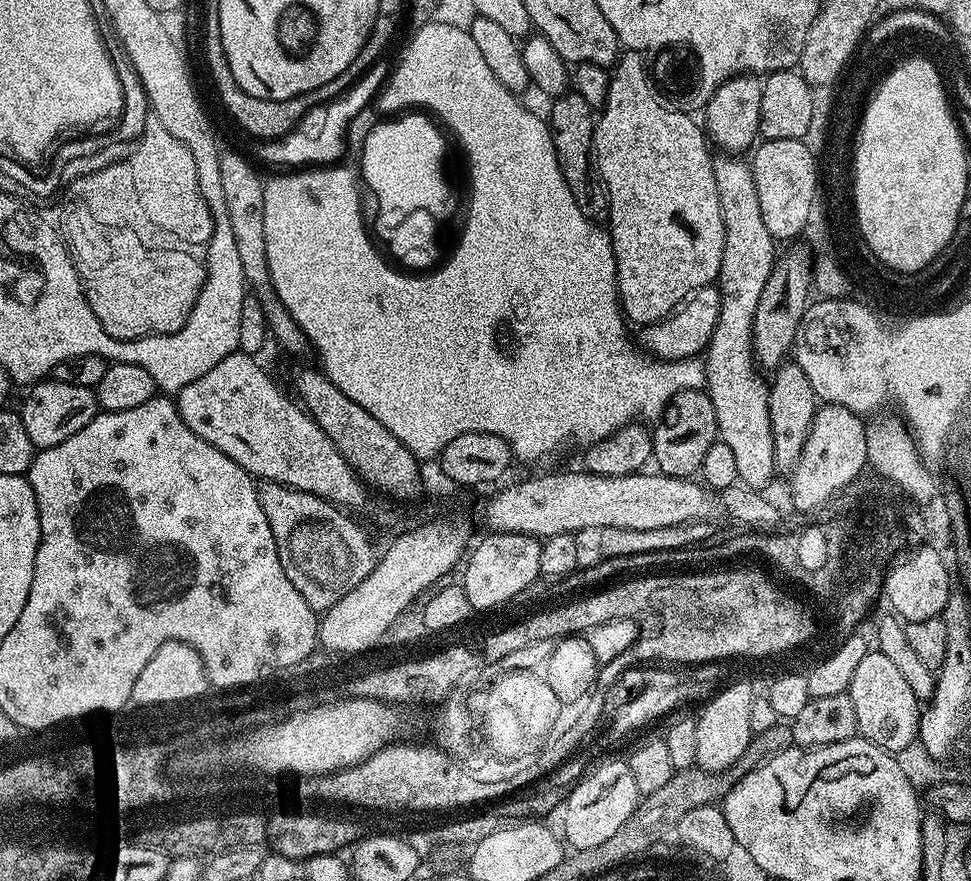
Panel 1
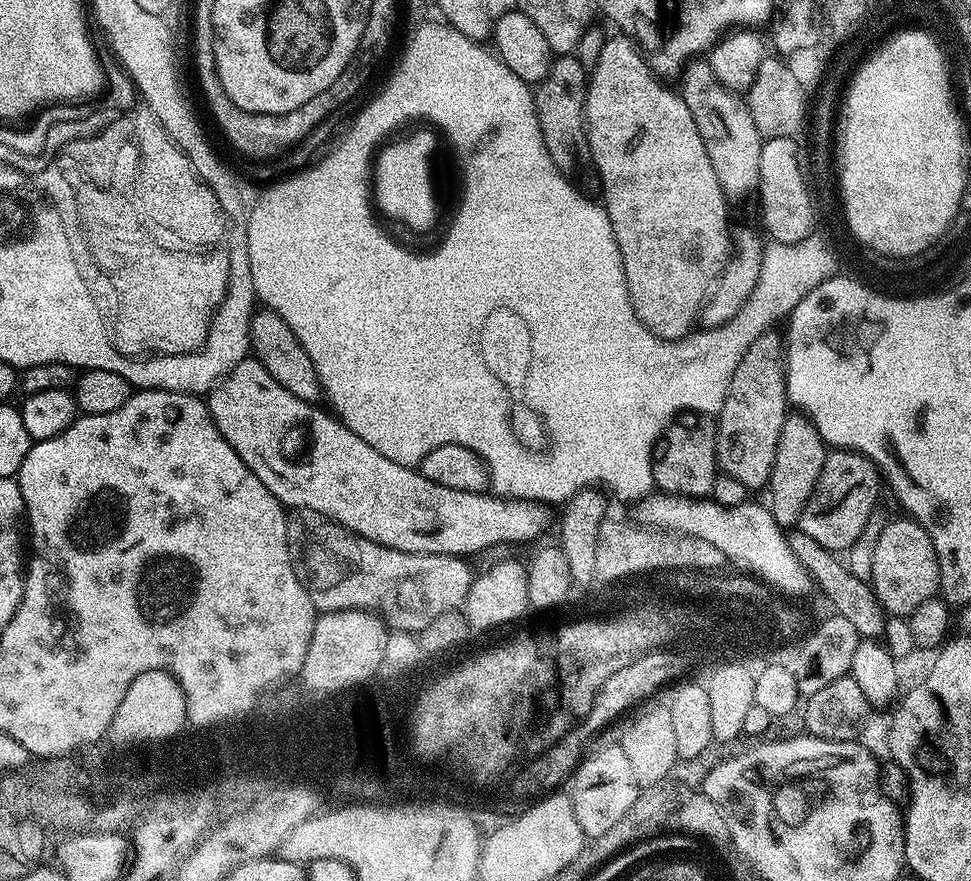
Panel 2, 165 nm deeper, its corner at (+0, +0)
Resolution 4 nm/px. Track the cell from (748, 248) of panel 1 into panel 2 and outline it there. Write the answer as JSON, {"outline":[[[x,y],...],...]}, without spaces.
{"outline":[[[693,58],[683,65],[679,80],[678,91],[684,97],[694,124],[698,126],[698,134],[702,134],[702,142],[710,154],[714,174],[718,174],[725,197],[735,202],[747,192],[755,193],[760,183],[764,140],[758,126],[754,126],[754,118],[750,118],[747,99],[721,81],[704,58]]]}

